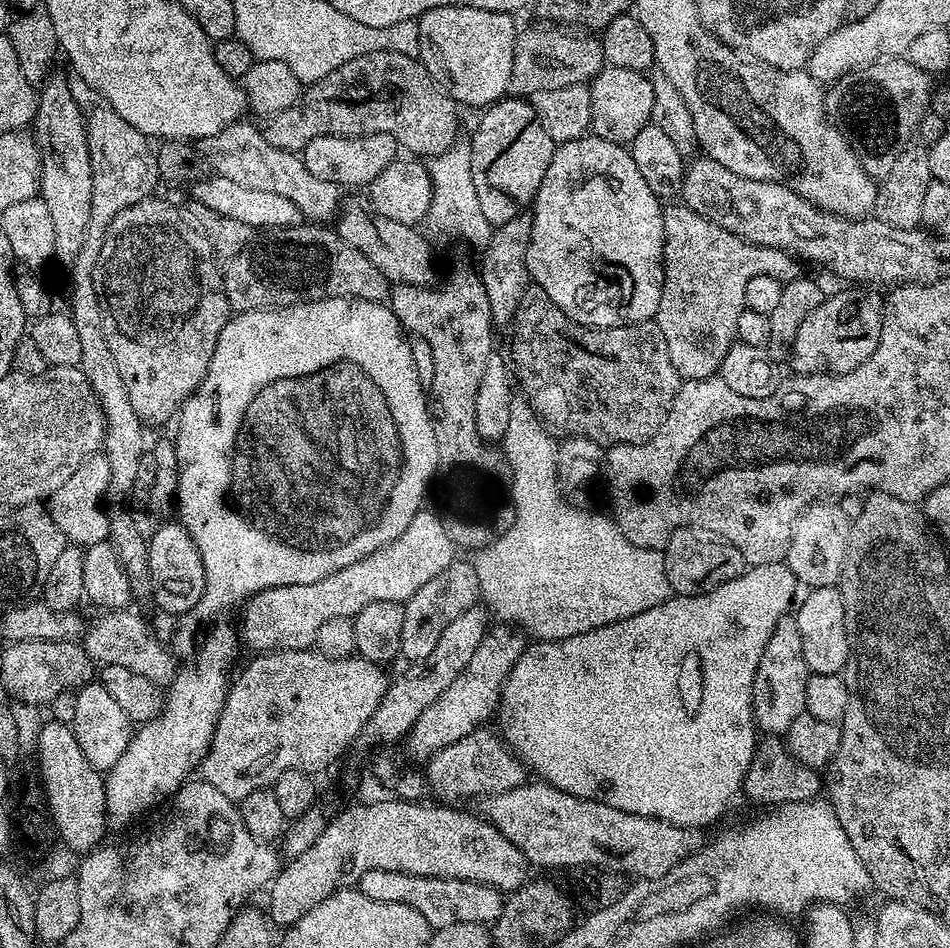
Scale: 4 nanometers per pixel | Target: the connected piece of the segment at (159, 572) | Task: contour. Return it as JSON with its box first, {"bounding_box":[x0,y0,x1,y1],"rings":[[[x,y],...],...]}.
{"bounding_box":[147,522,206,618],"rings":[[[179,522],[164,524],[147,537],[148,580],[152,584],[152,596],[164,612],[176,618],[191,612],[202,598],[206,586],[206,570],[202,566],[202,556],[194,546],[194,540]]]}

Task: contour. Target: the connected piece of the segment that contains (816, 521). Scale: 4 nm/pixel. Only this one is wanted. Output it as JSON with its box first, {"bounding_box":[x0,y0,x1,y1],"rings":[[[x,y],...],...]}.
{"bounding_box":[786,502,852,589],"rings":[[[813,502],[800,513],[792,527],[792,541],[786,563],[801,585],[808,584],[809,589],[839,585],[840,573],[844,571],[844,562],[848,558],[851,529],[852,521],[842,514],[836,502]]]}

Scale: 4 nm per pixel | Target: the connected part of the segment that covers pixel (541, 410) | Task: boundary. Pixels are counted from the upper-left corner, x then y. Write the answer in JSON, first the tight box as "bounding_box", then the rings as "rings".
{"bounding_box":[510,283,682,446],"rings":[[[529,283],[516,318],[510,325],[514,380],[519,391],[528,397],[541,421],[561,437],[585,436],[601,446],[645,444],[658,434],[666,414],[678,394],[682,377],[670,362],[670,350],[662,330],[652,320],[617,328],[588,328],[574,322],[554,302],[542,286]]]}

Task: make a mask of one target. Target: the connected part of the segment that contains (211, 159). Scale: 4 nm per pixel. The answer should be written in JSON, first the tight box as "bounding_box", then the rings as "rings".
{"bounding_box":[198,123,342,221],"rings":[[[244,123],[231,124],[218,134],[205,136],[199,141],[198,151],[203,163],[207,167],[209,164],[215,175],[230,178],[230,182],[238,182],[238,186],[246,186],[250,190],[266,190],[269,194],[282,194],[282,198],[290,198],[290,202],[298,206],[301,217],[309,221],[331,221],[342,204],[341,185],[314,178],[314,174],[306,170],[303,159],[297,153],[270,146],[259,127]]]}

